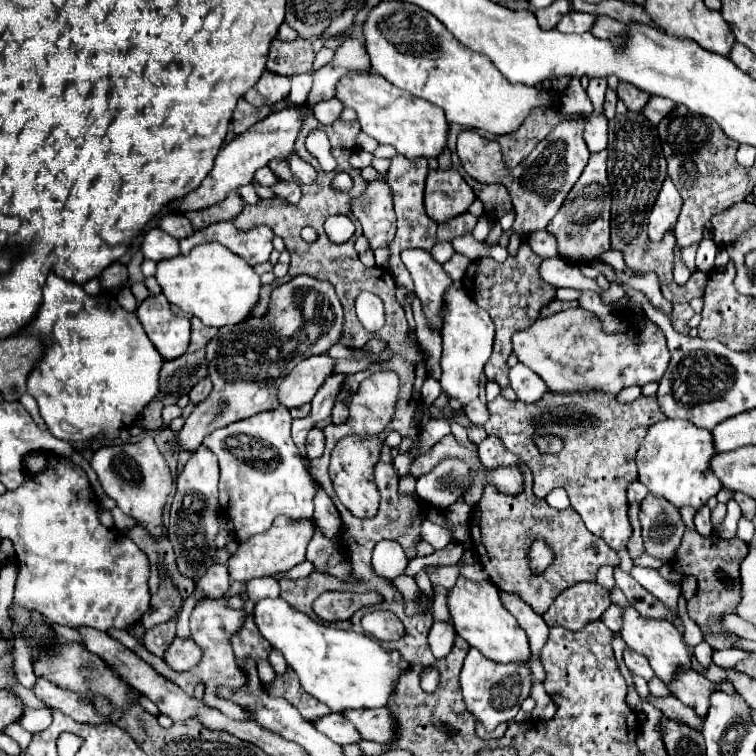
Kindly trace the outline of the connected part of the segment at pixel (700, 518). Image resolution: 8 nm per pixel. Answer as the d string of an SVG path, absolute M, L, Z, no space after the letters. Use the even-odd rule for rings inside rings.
M702 506L696 516L694 516L694 526L696 530L702 534L702 536L710 536L712 532L712 524L710 524L710 508L708 506Z

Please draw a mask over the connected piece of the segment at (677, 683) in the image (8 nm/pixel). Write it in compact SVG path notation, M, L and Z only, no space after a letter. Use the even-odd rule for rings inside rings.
M682 670L678 672L678 678L668 686L670 692L686 706L694 708L694 712L700 718L706 718L706 712L710 708L710 694L720 690L726 692L730 696L736 694L736 688L732 682L722 682L722 684L714 684L708 678L704 678L702 674L698 674L696 670Z

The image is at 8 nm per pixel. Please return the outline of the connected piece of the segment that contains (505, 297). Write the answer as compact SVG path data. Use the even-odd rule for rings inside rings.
M522 242L518 254L508 256L506 262L502 262L502 264L498 264L490 258L470 262L470 266L466 268L466 274L462 278L466 292L474 298L474 302L478 302L484 310L488 310L488 314L496 326L494 350L492 350L490 360L484 366L484 376L486 376L486 380L492 380L500 386L502 396L506 400L516 400L514 390L508 384L508 364L506 364L508 356L512 354L512 334L516 330L524 330L524 328L532 326L540 316L540 308L556 298L556 286L544 282L538 274L540 264L542 264L542 258L538 254L534 254L526 242Z

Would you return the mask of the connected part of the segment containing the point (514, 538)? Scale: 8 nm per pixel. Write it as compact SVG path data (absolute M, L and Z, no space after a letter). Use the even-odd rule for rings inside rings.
M488 436L478 446L478 450L480 450L480 460L488 470L494 470L498 466L518 464L524 472L524 492L522 494L508 496L508 494L498 492L494 486L486 486L482 500L476 508L478 514L470 516L470 536L474 542L474 550L480 558L480 564L488 570L488 574L492 576L492 582L500 590L518 596L536 614L542 616L546 612L546 608L550 608L550 604L566 588L570 588L578 582L596 582L596 572L600 566L604 566L604 564L618 566L620 564L618 554L602 538L588 532L588 528L584 526L582 518L578 516L578 512L574 508L556 510L556 508L550 508L546 504L546 500L540 500L534 496L530 470L526 468L526 464L522 464L518 460L518 456L514 456L510 450L506 450L502 440L496 440L496 436ZM534 536L546 540L556 554L552 566L540 576L530 574L528 560L526 560L526 550L530 546L530 540L534 540Z

